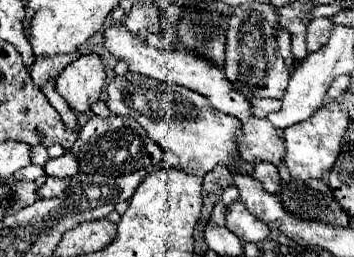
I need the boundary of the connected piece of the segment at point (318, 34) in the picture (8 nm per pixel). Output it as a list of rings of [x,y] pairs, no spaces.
[[[315,18],[307,27],[307,51],[313,53],[327,44],[332,31],[328,18]]]

